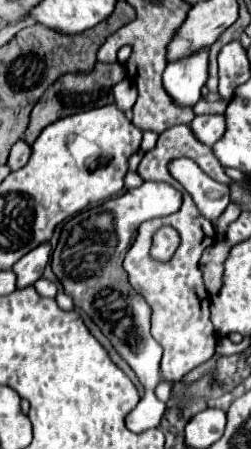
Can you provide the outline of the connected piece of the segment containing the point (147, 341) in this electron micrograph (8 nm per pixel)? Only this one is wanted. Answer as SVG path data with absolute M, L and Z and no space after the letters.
M145 181L141 187L129 189L123 195L69 219L63 225L61 239L53 251L53 273L61 279L65 293L73 297L75 307L83 309L95 325L101 327L103 335L113 343L115 351L127 361L145 387L145 395L125 417L125 425L133 433L159 427L165 413L165 403L161 403L155 395L155 387L161 381L159 363L163 349L151 335L151 307L131 287L123 269L123 259L137 237L139 225L155 217L177 213L181 209L181 199L181 193L173 185Z

